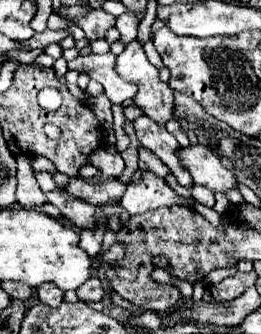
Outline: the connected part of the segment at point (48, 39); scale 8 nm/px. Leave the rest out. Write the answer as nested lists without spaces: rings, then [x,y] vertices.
[[[46,29],[44,33],[36,33],[36,35],[30,37],[28,41],[16,41],[16,43],[18,43],[20,47],[32,51],[32,49],[46,49],[48,45],[58,43],[58,41],[64,39],[64,37],[66,37],[66,31],[50,31],[50,29]]]

